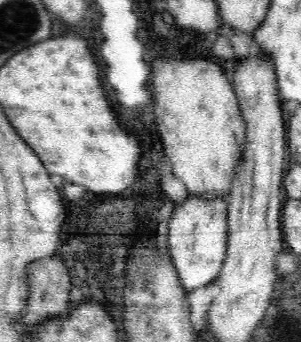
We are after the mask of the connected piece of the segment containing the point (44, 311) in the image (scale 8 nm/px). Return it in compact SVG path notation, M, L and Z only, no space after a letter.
M58 254L33 261L27 267L27 282L29 299L23 324L37 326L49 322L70 307L68 297L72 284L67 266Z

